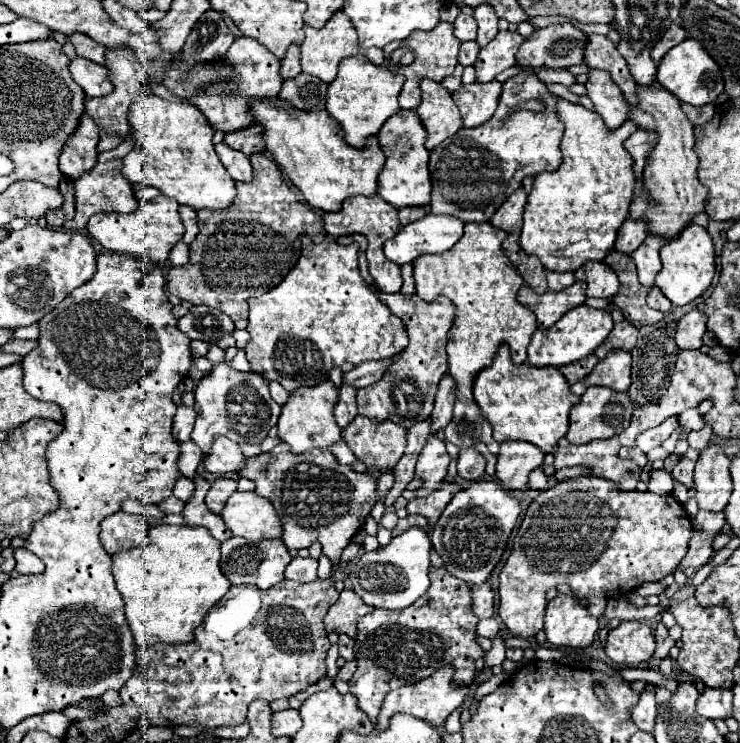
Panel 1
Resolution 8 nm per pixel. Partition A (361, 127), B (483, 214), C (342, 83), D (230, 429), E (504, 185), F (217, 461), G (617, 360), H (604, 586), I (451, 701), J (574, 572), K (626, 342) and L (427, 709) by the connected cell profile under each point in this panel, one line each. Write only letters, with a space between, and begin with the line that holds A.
A C
B E
D
F
G
H J
I L
K

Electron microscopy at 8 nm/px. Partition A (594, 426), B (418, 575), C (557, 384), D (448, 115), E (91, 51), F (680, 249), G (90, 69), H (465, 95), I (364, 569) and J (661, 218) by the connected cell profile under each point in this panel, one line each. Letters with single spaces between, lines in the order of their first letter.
A
B I
C
D
E
F
G
H
J

